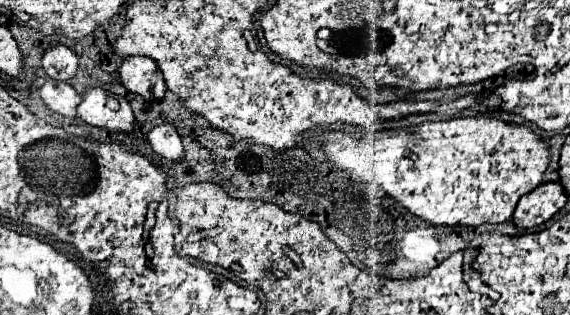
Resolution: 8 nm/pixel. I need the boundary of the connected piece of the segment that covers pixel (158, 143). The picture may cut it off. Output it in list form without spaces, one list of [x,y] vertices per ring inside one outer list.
[[[160,124],[160,126],[152,128],[152,132],[148,134],[148,142],[156,154],[164,156],[170,162],[184,160],[184,148],[182,148],[180,136],[176,134],[172,124]]]

